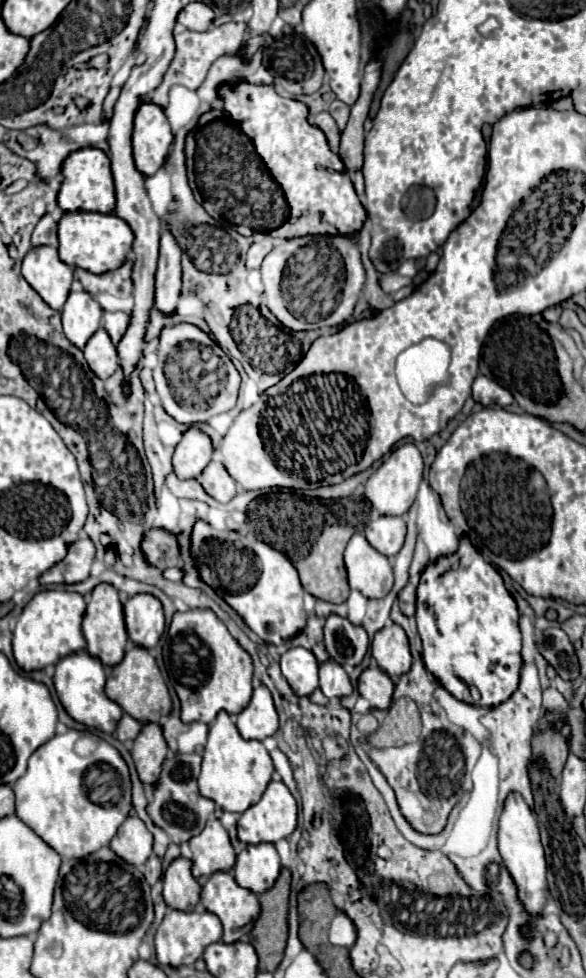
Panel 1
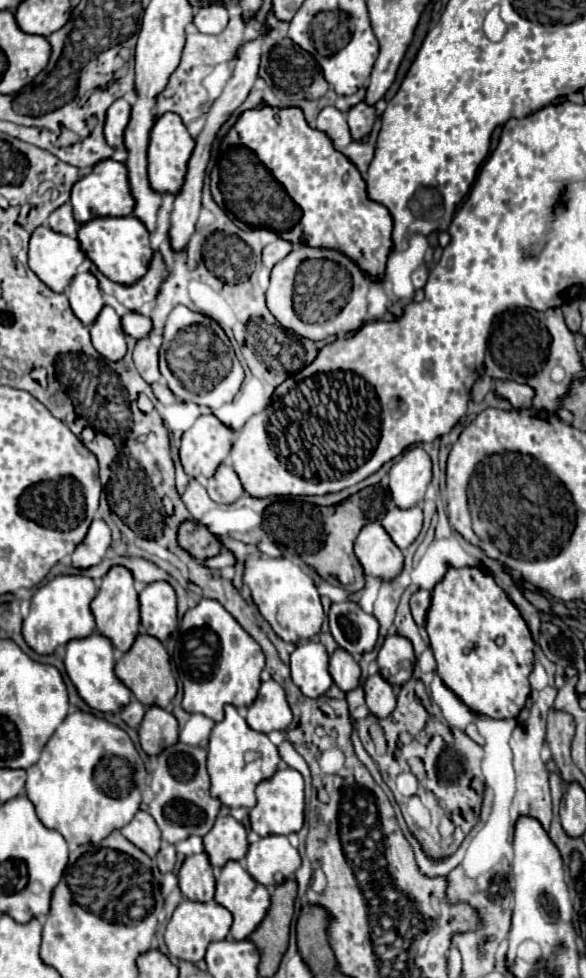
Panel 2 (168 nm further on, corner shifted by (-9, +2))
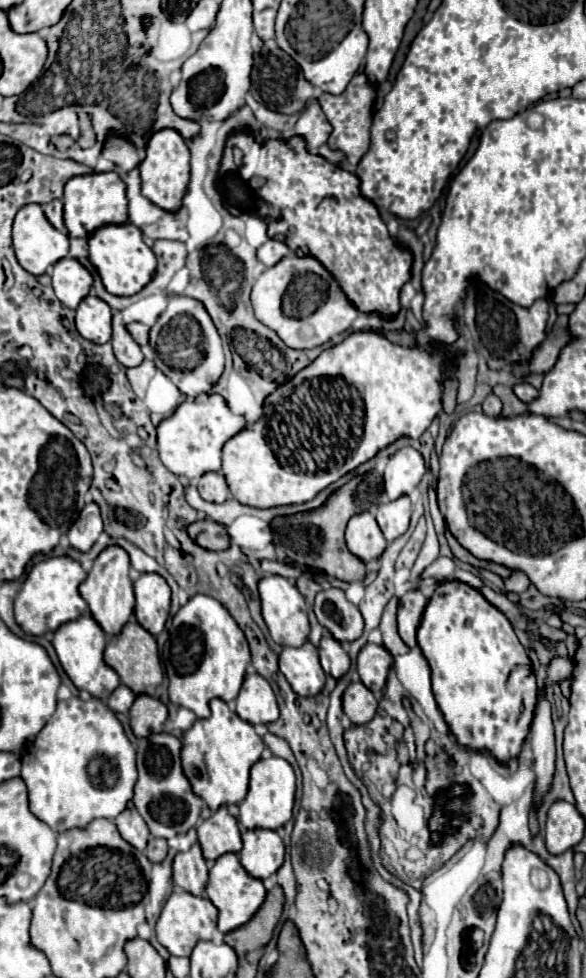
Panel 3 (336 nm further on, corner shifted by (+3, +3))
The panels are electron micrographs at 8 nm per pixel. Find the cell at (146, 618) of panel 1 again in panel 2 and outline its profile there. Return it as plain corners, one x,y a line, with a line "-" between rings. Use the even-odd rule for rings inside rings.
149,583
139,593
141,625
145,633
165,641
177,629
177,601
175,591
169,583

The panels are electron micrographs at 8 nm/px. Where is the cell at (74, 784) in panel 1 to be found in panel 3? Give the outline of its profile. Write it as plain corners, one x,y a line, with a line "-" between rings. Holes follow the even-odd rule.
73,696
65,702
57,702
55,714
35,736
33,744
23,752
21,778
29,788
29,806
35,816
49,824
55,832
87,826
95,818
117,818
127,802
133,798
133,786
137,782
135,750
113,710
109,710
99,698
81,700

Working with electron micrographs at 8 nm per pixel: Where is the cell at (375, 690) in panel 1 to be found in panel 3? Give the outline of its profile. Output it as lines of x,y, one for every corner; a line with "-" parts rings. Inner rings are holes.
361,682
349,684
343,694
343,712
351,720
351,724
365,724
375,716
377,700

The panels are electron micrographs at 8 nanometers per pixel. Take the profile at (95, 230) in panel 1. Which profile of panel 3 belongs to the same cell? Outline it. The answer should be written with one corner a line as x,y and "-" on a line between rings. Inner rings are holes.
109,224
89,236
89,260
97,268
105,288
115,296
133,296
153,278
157,260
153,250
143,242
143,234
133,224

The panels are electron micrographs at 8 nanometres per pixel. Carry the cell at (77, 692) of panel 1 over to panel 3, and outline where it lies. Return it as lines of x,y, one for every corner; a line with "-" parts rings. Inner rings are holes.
83,614
71,622
61,624
55,630
55,638
53,638
53,646
57,650
59,662
63,666
63,670
67,672
67,676
71,678
71,682
79,688
79,690
87,690
91,696
95,698
103,698
107,700
109,694
121,684
117,672
105,664
103,660
103,650
105,650
105,632
103,628
95,622
95,618
91,614

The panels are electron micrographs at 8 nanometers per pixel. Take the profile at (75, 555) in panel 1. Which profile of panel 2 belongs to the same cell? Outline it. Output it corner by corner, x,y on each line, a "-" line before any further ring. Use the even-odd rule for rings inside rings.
95,519
91,523
89,533
83,539
83,543
79,543
79,547
71,553
71,567
89,569
89,567
99,565
103,561
109,545
111,545
109,527
101,519

